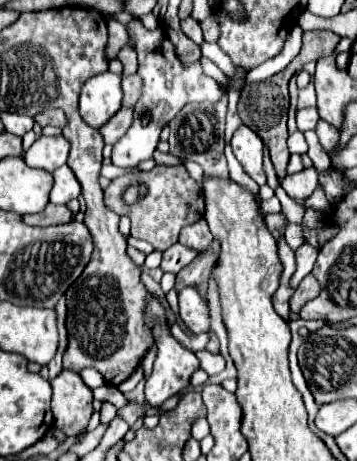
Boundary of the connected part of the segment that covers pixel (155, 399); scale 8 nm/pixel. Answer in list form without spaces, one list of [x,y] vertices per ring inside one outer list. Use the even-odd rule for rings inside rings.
[[[149,299],[149,305],[147,305],[147,313],[151,319],[155,319],[155,329],[153,329],[153,337],[157,339],[157,359],[153,363],[153,371],[145,383],[145,397],[147,397],[147,403],[151,403],[153,407],[159,407],[163,405],[169,397],[177,395],[179,391],[187,389],[189,387],[189,379],[193,375],[193,371],[199,369],[199,359],[195,357],[193,351],[187,351],[185,347],[181,347],[169,333],[169,325],[165,321],[165,311],[163,307],[159,305],[157,299]]]

